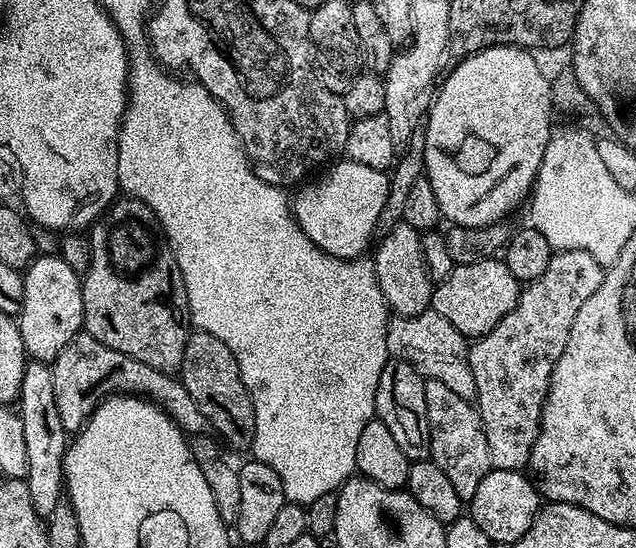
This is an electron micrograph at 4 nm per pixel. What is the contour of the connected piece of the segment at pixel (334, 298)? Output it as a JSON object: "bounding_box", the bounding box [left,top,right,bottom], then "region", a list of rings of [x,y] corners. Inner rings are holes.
{"bounding_box":[117,79,391,507],"region":[[[182,79],[177,87],[135,87],[135,91],[129,91],[125,118],[117,133],[117,184],[122,194],[143,202],[156,215],[157,224],[169,248],[173,250],[173,257],[183,275],[187,291],[184,304],[187,306],[188,316],[189,313],[193,316],[194,326],[215,335],[220,342],[225,343],[239,365],[239,374],[242,375],[243,383],[254,403],[252,456],[267,463],[267,467],[271,467],[271,471],[279,475],[286,502],[308,507],[321,495],[336,494],[354,476],[359,435],[363,432],[363,427],[367,427],[367,423],[374,420],[379,375],[383,375],[383,367],[391,360],[387,351],[387,327],[391,310],[383,299],[383,291],[379,291],[372,260],[333,257],[308,238],[297,225],[290,198],[285,198],[286,190],[255,175],[255,171],[249,166],[245,148],[241,145],[233,121],[229,118],[229,112],[193,79]]]}

